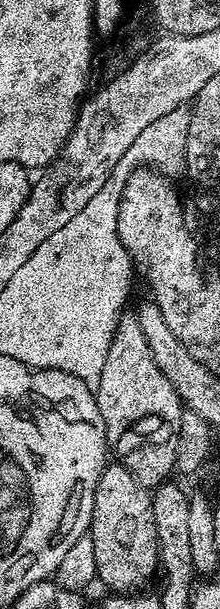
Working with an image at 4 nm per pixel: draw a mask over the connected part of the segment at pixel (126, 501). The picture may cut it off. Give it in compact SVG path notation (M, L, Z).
M111 462L100 473L96 497L92 505L90 530L94 545L97 578L114 593L134 593L159 570L156 524L153 521L151 492L140 485L128 466Z

